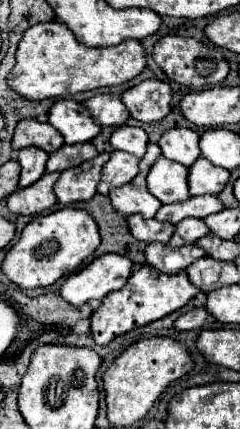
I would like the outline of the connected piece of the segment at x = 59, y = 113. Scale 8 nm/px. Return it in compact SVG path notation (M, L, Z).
M57 100L49 112L49 124L61 132L65 144L91 142L101 132L87 106L75 100Z

